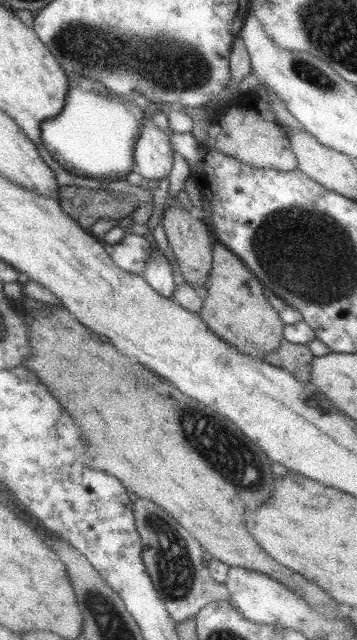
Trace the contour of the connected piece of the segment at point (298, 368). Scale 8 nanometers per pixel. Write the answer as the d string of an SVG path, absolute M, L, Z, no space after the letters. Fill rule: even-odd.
M282 338L279 346L261 360L286 370L299 382L310 382L310 362L313 357L307 345L291 344Z

